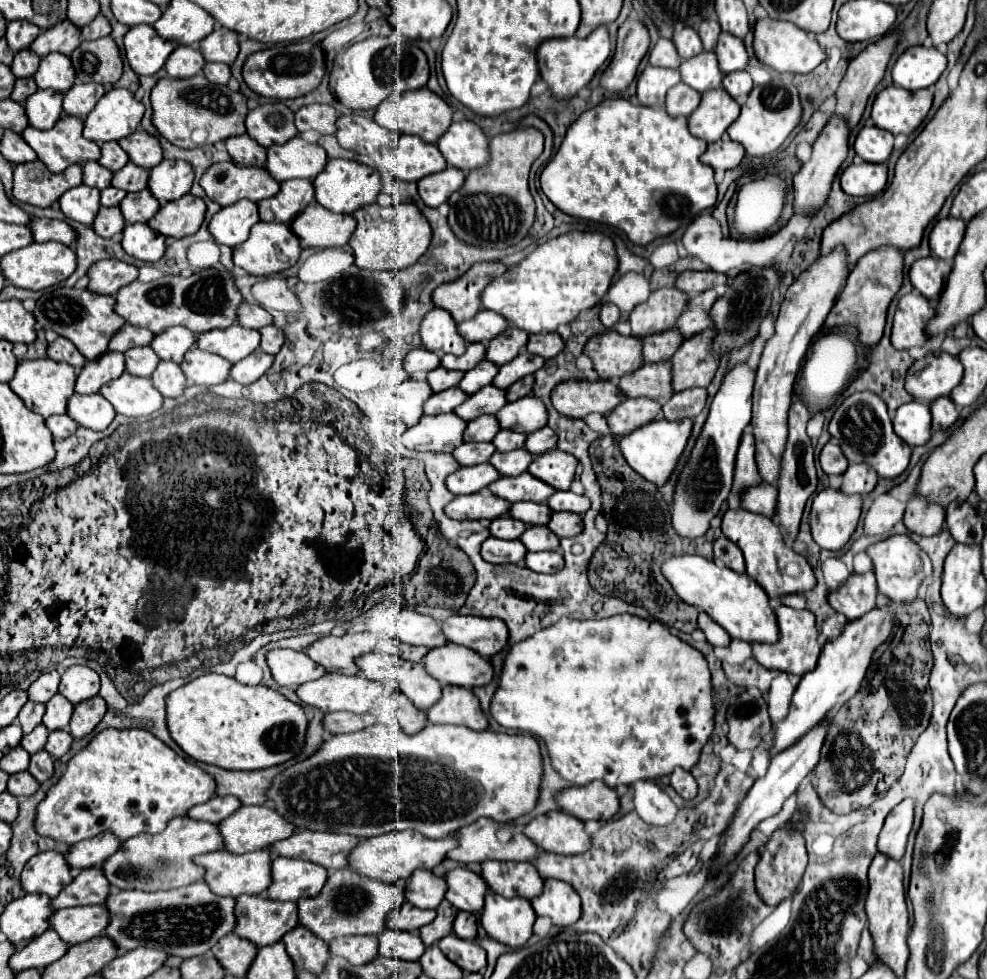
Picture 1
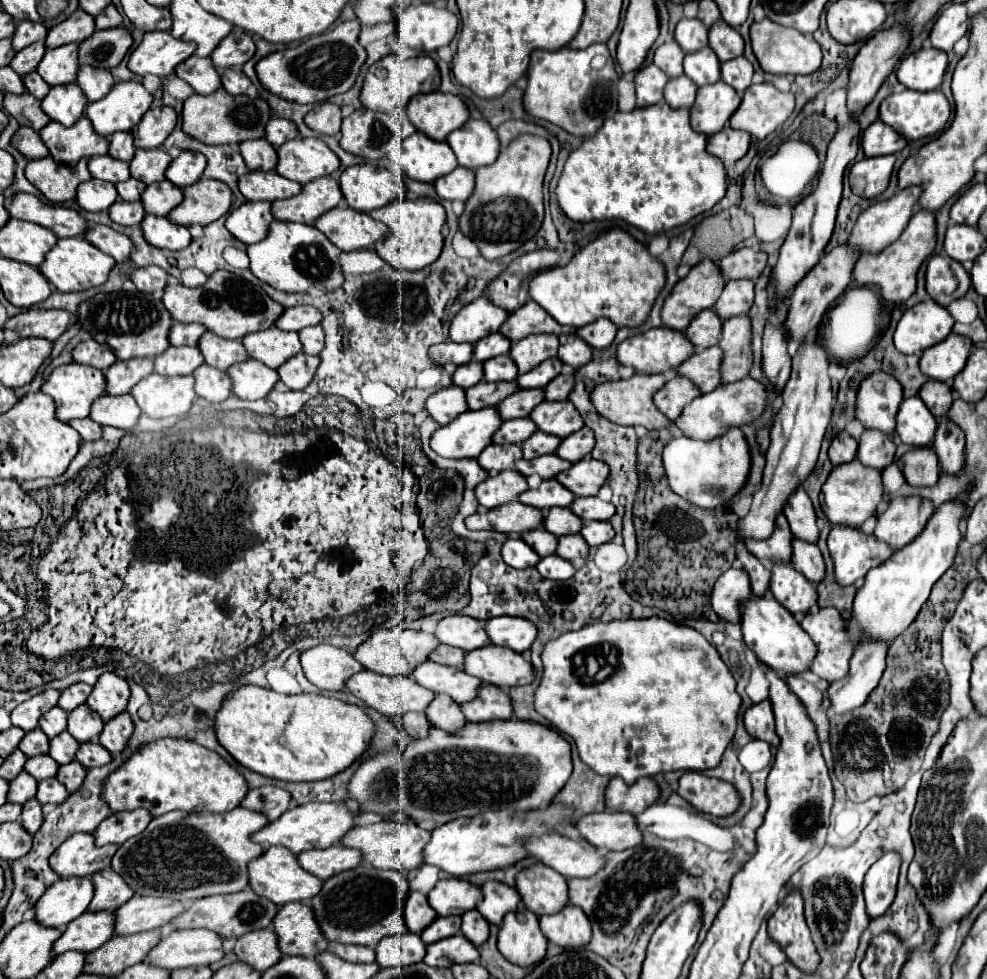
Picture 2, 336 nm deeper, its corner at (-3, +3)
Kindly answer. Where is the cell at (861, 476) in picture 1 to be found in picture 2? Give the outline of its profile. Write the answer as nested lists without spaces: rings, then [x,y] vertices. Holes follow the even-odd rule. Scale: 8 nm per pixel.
[[[865,431],[859,441],[857,449],[857,459],[873,469],[885,469],[887,465],[893,463],[895,455],[895,443],[893,437],[881,433],[881,431]]]

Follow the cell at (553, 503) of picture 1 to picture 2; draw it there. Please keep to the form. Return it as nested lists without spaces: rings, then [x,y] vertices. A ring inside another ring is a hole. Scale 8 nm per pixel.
[[[575,497],[569,509],[583,521],[591,521],[591,519],[607,521],[615,513],[613,503],[605,503],[599,497]]]

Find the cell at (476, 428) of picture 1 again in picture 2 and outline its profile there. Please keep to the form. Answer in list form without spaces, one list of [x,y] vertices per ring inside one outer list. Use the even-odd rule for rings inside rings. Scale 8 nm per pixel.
[[[515,419],[515,421],[503,421],[499,431],[495,431],[493,443],[523,443],[531,433],[535,433],[537,427],[531,419]]]

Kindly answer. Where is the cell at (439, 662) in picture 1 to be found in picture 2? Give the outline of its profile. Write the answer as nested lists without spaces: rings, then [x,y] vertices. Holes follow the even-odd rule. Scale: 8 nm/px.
[[[485,645],[465,653],[463,671],[497,687],[515,687],[533,681],[533,665],[521,653],[499,645]]]

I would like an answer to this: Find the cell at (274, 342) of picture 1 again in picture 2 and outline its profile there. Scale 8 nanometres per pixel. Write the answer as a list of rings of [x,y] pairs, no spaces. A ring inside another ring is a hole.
[[[319,325],[299,331],[299,339],[303,345],[303,353],[307,355],[317,355],[323,349],[323,329]]]

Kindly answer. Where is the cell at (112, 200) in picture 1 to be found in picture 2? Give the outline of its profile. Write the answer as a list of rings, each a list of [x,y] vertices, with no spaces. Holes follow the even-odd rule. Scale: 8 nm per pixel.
[[[127,179],[123,183],[117,183],[117,193],[119,193],[119,199],[123,201],[137,201],[143,191],[145,191],[145,183],[137,179]]]

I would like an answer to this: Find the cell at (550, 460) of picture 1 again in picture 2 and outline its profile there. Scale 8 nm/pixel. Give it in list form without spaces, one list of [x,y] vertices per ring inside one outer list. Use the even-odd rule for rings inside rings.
[[[587,455],[579,463],[573,463],[567,471],[559,473],[559,477],[555,479],[569,491],[573,491],[577,497],[587,497],[587,495],[597,495],[607,475],[609,467],[603,461],[597,461]]]

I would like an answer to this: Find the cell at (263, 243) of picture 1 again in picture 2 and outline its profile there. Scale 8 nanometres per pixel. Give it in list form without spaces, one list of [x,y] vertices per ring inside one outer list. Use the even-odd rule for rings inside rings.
[[[273,221],[269,225],[269,233],[263,241],[247,247],[251,273],[263,283],[289,293],[305,293],[311,287],[317,287],[323,293],[337,289],[343,283],[343,273],[337,259],[339,253],[341,251],[313,225],[281,221]]]

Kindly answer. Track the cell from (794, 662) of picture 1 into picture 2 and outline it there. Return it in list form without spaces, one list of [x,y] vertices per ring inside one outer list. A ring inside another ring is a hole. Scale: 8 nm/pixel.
[[[811,609],[801,619],[801,627],[817,645],[817,655],[811,661],[811,671],[829,683],[845,677],[853,649],[847,639],[845,621],[837,609]]]

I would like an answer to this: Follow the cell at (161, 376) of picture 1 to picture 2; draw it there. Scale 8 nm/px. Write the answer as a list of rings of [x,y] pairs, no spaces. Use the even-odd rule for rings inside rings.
[[[201,365],[193,373],[195,377],[195,393],[211,403],[219,403],[231,395],[231,379],[225,371],[219,371],[209,365]]]

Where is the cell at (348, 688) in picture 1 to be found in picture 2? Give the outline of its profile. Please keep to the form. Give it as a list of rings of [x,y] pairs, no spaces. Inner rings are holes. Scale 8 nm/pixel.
[[[359,671],[353,677],[349,677],[345,681],[345,689],[349,693],[353,693],[357,699],[361,699],[365,705],[369,705],[371,709],[375,709],[387,717],[405,715],[409,711],[423,711],[431,703],[431,699],[435,697],[433,691],[417,685],[409,677],[385,677],[385,675],[377,675],[371,671]]]

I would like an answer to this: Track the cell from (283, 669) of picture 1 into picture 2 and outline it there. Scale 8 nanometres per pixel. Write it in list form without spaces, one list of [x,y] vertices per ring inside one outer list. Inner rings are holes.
[[[317,645],[303,651],[301,667],[305,677],[323,691],[343,689],[345,679],[363,669],[349,651],[333,645]]]

